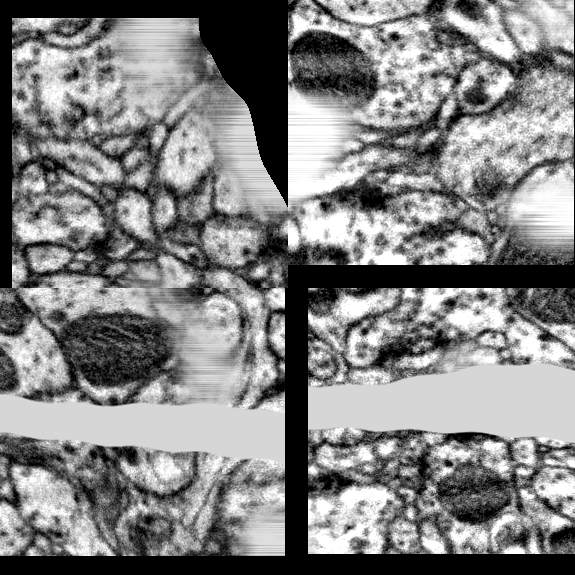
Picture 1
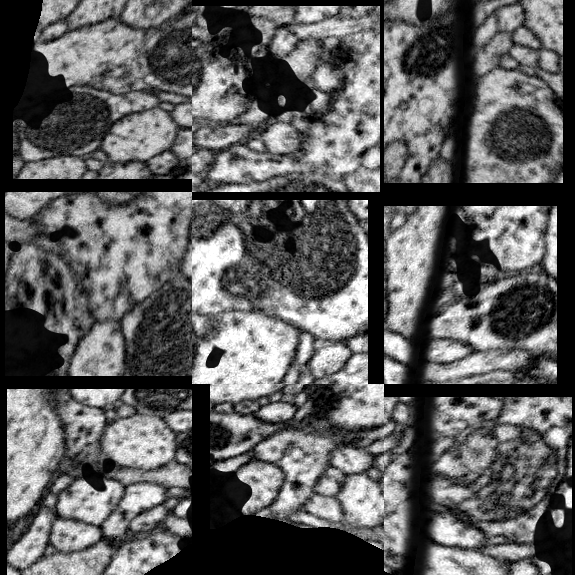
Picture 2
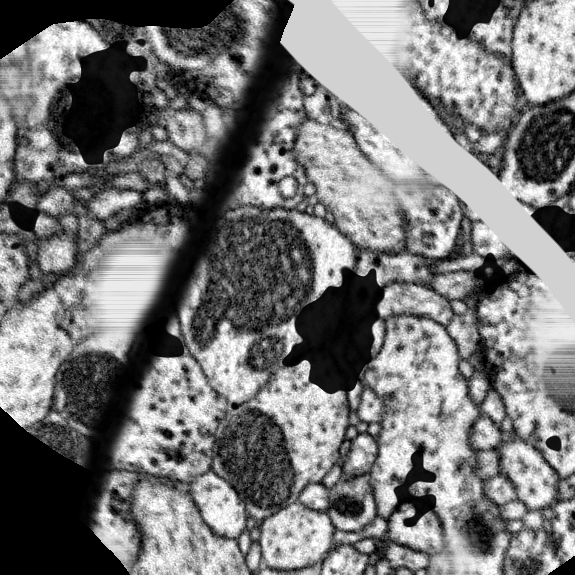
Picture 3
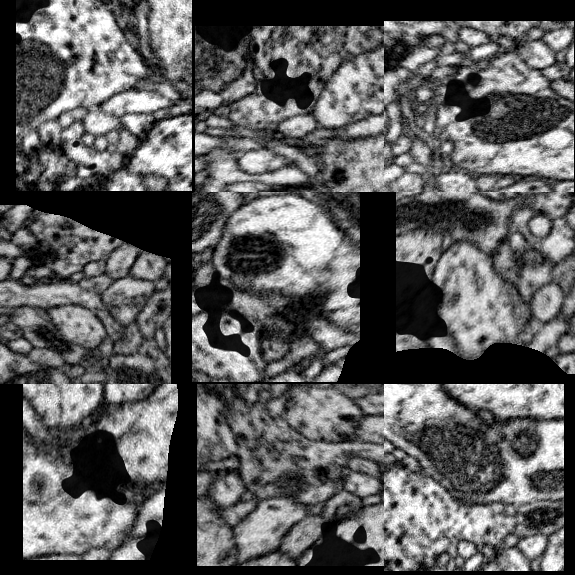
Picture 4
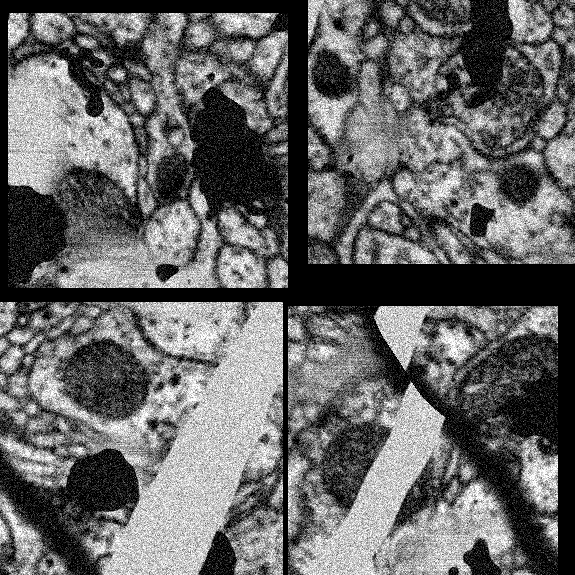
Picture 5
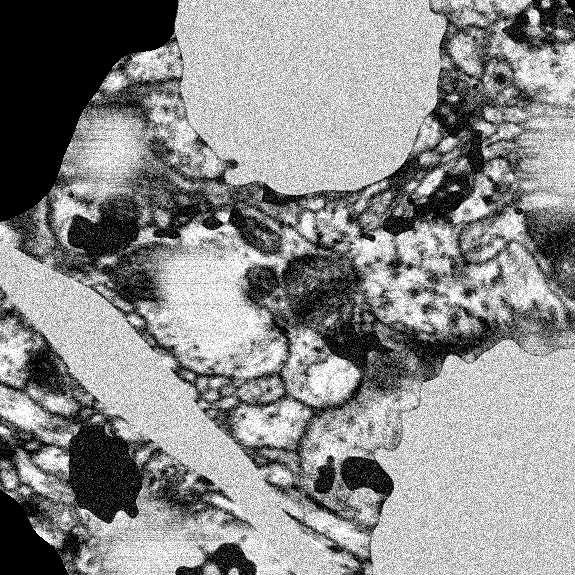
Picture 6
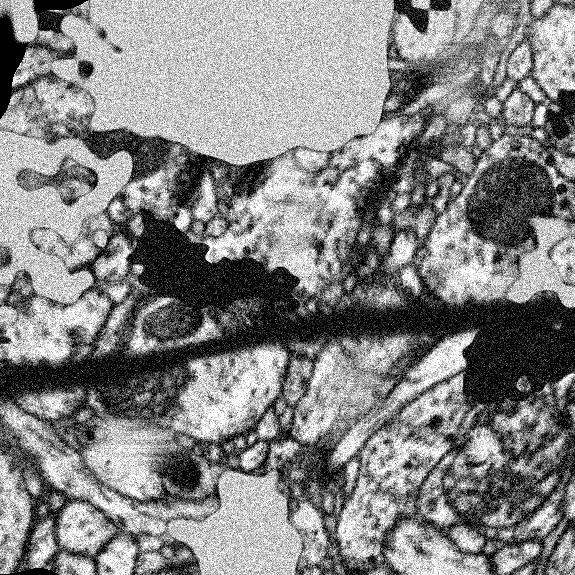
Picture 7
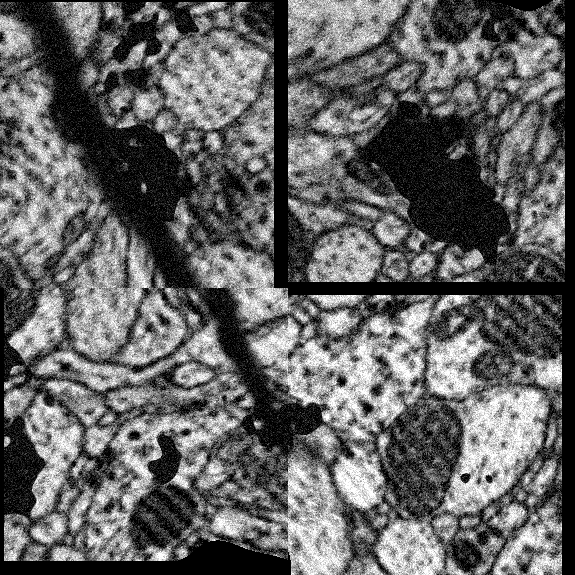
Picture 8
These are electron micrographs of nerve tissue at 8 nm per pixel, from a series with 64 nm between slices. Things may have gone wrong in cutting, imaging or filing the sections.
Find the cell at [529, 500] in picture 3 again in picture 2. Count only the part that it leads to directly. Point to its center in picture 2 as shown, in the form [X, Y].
[367, 509]

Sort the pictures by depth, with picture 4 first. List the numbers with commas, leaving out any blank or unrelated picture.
4, 6, 7, 1, 5, 2, 8, 3

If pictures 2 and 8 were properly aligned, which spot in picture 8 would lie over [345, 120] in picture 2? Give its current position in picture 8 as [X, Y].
[13, 182]

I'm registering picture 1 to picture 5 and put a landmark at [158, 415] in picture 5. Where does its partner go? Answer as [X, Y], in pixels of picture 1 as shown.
[394, 82]

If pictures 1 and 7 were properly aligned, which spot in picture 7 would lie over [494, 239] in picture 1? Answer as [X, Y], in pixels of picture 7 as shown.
[306, 302]

